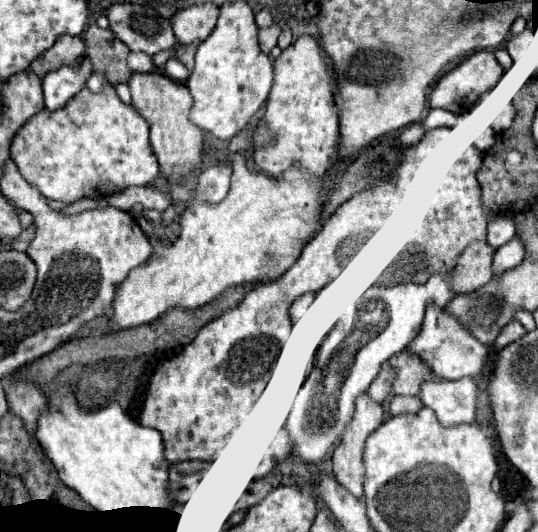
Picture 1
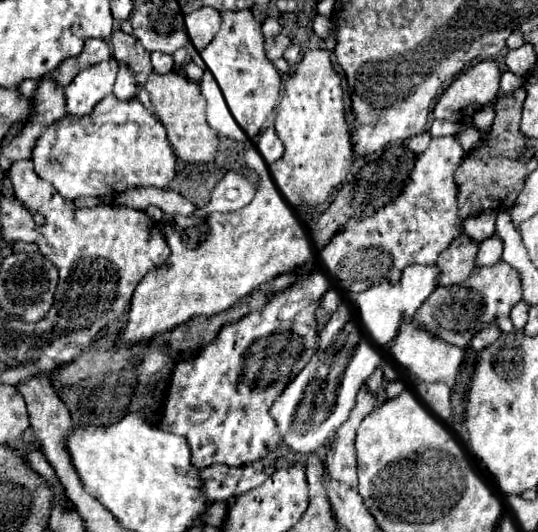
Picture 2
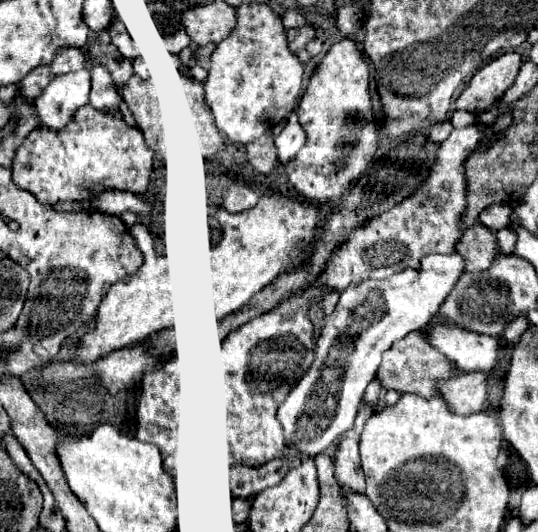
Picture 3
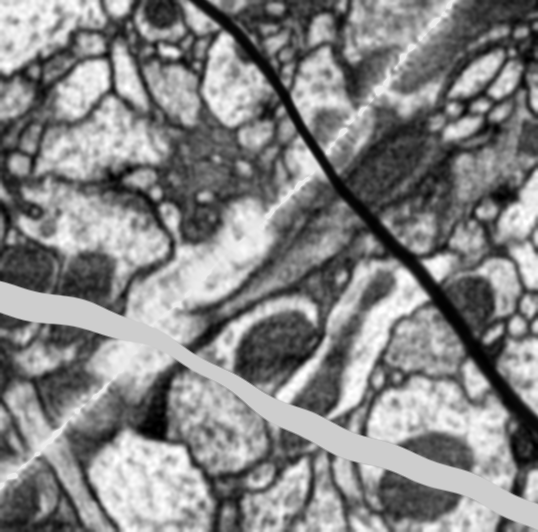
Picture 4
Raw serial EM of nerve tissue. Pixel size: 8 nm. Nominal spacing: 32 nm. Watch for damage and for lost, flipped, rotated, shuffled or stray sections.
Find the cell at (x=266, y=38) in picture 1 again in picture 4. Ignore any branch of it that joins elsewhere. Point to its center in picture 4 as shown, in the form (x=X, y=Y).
(x=273, y=44)

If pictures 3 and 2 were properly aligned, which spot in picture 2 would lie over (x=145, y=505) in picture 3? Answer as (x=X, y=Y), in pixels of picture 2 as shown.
(x=171, y=497)

